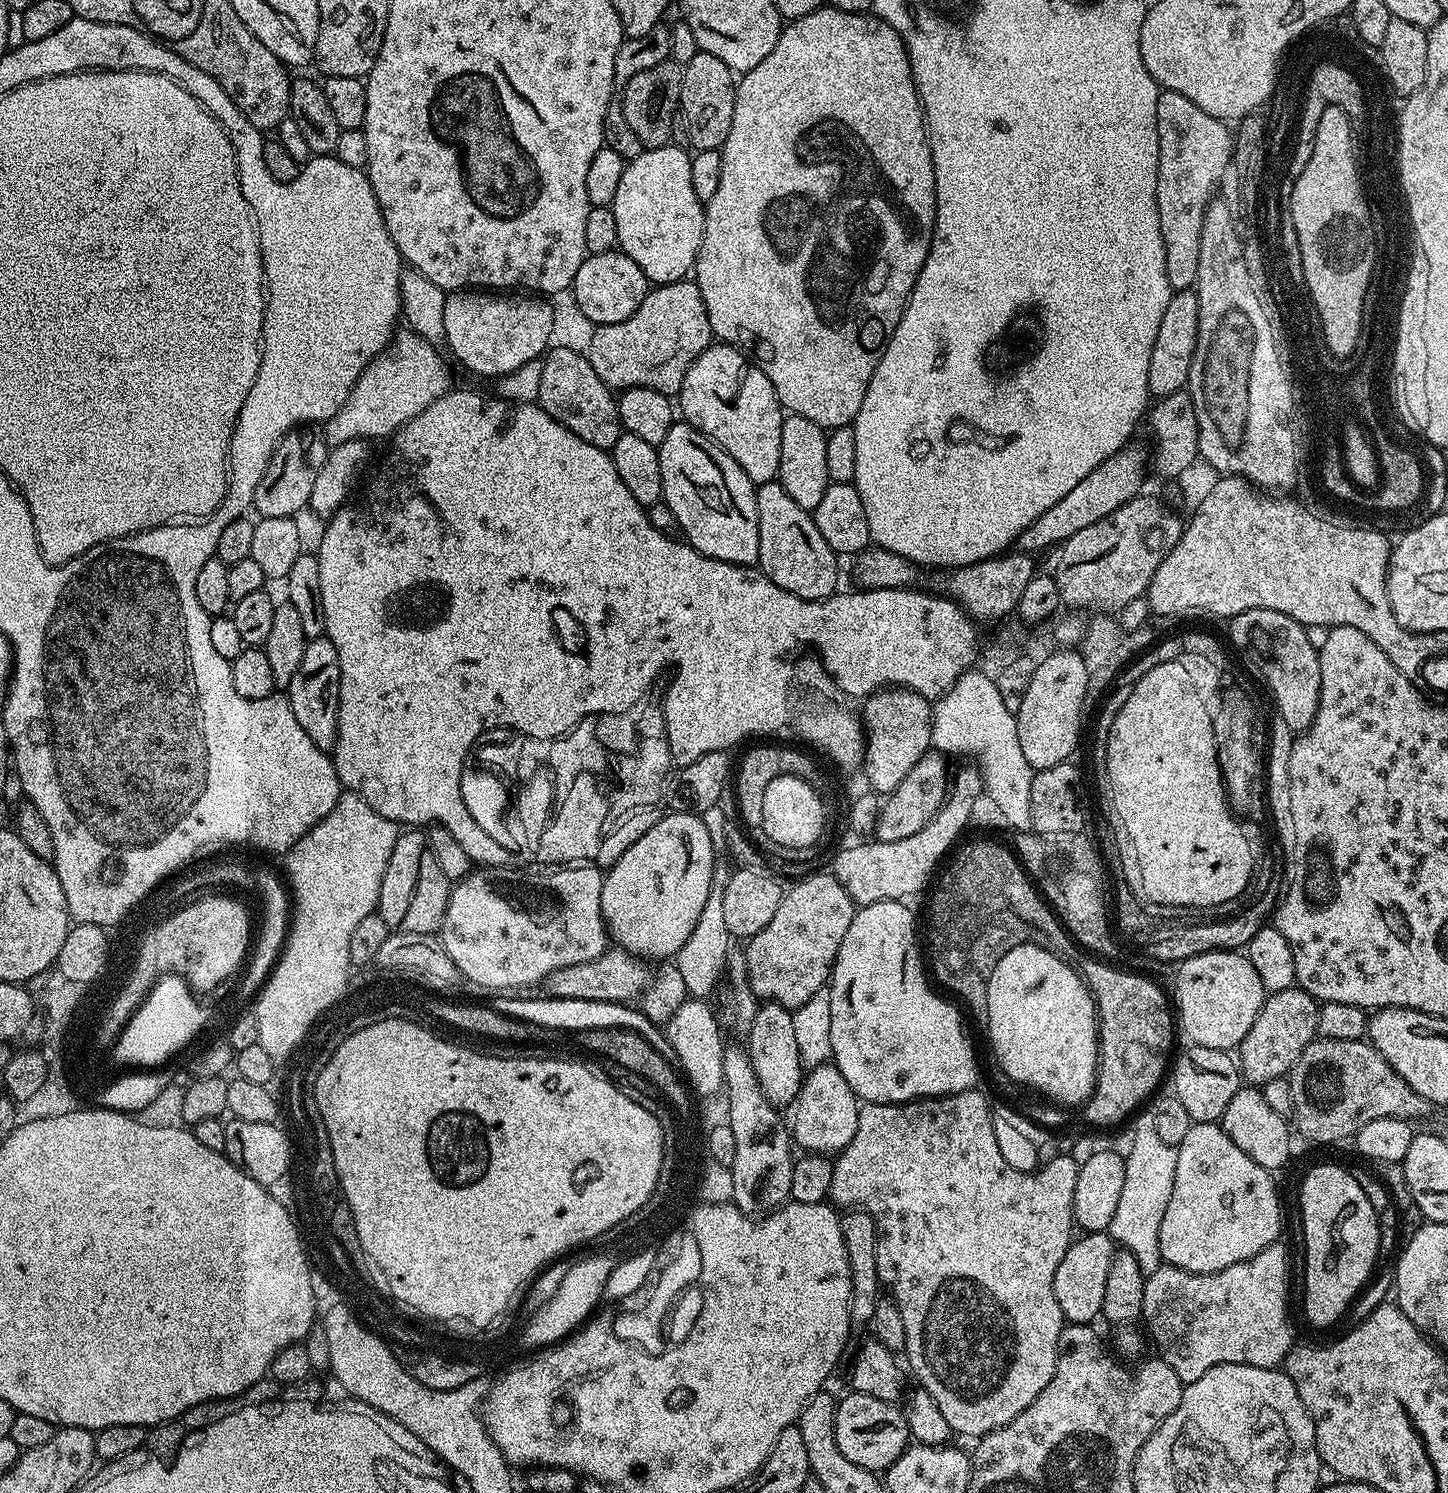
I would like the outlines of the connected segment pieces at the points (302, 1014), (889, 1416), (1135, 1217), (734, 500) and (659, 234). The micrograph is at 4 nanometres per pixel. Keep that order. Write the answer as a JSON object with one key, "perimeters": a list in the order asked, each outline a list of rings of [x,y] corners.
{"perimeters":[[[[344,790],[341,791],[340,801],[336,803],[334,810],[330,810],[330,814],[326,814],[326,818],[322,818],[322,822],[318,822],[295,846],[288,849],[286,853],[286,859],[288,859],[286,884],[290,889],[290,927],[283,951],[276,962],[275,968],[272,969],[271,976],[265,980],[263,988],[259,989],[257,996],[260,997],[257,998],[256,1009],[254,1009],[254,1015],[258,1022],[258,1042],[262,1046],[262,1050],[266,1050],[266,1054],[270,1054],[270,1057],[284,1057],[285,1053],[288,1053],[293,1044],[296,1044],[297,1040],[299,1040],[305,1025],[308,1025],[312,1017],[316,1016],[316,1013],[320,1012],[320,1009],[324,1008],[328,1001],[339,995],[339,991],[336,988],[338,983],[337,975],[330,973],[330,948],[344,948],[344,932],[351,932],[353,926],[358,926],[358,922],[362,922],[362,918],[373,915],[377,911],[380,902],[380,891],[382,890],[382,878],[386,874],[386,866],[390,862],[390,854],[394,854],[394,842],[398,842],[400,834],[401,829],[394,821],[390,818],[382,818],[382,814],[378,814],[378,810],[371,808],[358,794]]],[[[849,1391],[845,1400],[836,1406],[836,1425],[834,1434],[838,1450],[868,1472],[883,1473],[909,1447],[908,1423],[903,1411],[896,1404],[882,1402],[882,1398],[870,1398],[870,1394]]],[[[1137,1115],[1136,1125],[1131,1129],[1134,1134],[1134,1146],[1130,1154],[1124,1157],[1126,1176],[1123,1179],[1122,1194],[1119,1195],[1118,1206],[1115,1207],[1114,1218],[1106,1229],[1109,1236],[1121,1249],[1134,1254],[1134,1259],[1138,1262],[1138,1270],[1146,1278],[1154,1274],[1162,1263],[1160,1258],[1160,1247],[1158,1246],[1158,1234],[1162,1231],[1162,1217],[1166,1214],[1166,1206],[1170,1202],[1170,1194],[1174,1194],[1174,1170],[1178,1170],[1177,1147],[1166,1145],[1162,1142],[1161,1136],[1154,1128],[1151,1115]]],[[[687,422],[673,423],[670,434],[658,446],[662,462],[662,490],[665,502],[678,518],[683,539],[702,554],[731,564],[755,565],[759,558],[759,518],[756,505],[757,485],[751,478],[706,434]]],[[[669,142],[661,148],[645,148],[638,158],[627,161],[622,174],[622,182],[618,182],[618,194],[614,194],[612,213],[614,222],[618,222],[618,248],[638,266],[642,266],[642,274],[653,285],[673,284],[685,279],[696,267],[696,255],[702,246],[704,233],[705,205],[694,194],[694,186],[690,183],[691,155],[683,147]]]]}

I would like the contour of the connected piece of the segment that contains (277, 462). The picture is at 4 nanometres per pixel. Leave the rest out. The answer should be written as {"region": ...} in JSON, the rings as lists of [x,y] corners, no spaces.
{"region":[[[297,426],[278,442],[266,466],[266,474],[262,474],[262,482],[258,482],[258,490],[254,494],[254,508],[260,511],[261,517],[295,517],[296,512],[309,507],[308,499],[314,490],[314,478],[318,478],[329,449],[323,435],[314,429],[312,426]]]}

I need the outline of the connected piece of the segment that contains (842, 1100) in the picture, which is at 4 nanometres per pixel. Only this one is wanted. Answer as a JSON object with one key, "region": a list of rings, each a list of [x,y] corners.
{"region":[[[832,1062],[807,1069],[792,1110],[791,1139],[797,1149],[804,1148],[800,1150],[808,1154],[827,1157],[838,1154],[850,1138],[854,1138],[854,1130],[858,1130],[860,1108],[857,1094],[850,1090],[850,1082],[842,1078],[842,1070],[838,1070]]]}

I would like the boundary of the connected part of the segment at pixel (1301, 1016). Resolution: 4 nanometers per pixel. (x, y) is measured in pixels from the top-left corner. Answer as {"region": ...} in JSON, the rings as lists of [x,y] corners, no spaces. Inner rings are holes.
{"region":[[[1298,986],[1278,990],[1265,999],[1250,1034],[1242,1038],[1238,1049],[1238,1067],[1243,1079],[1252,1086],[1263,1086],[1279,1076],[1287,1077],[1306,1046],[1317,1039],[1320,1004]],[[1240,1055],[1240,1056],[1239,1056]]]}

